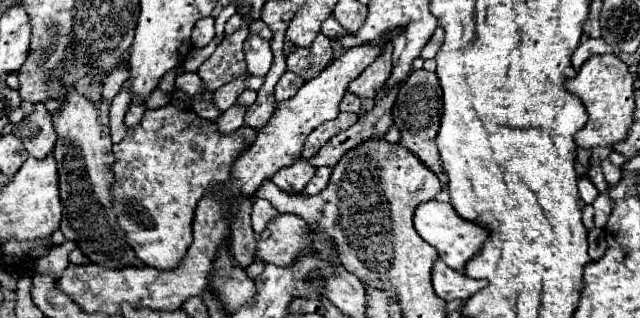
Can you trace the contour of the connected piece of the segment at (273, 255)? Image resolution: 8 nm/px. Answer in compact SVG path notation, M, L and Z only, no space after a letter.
M294 214L276 216L258 236L256 258L266 264L290 266L294 258L310 246L308 226Z

